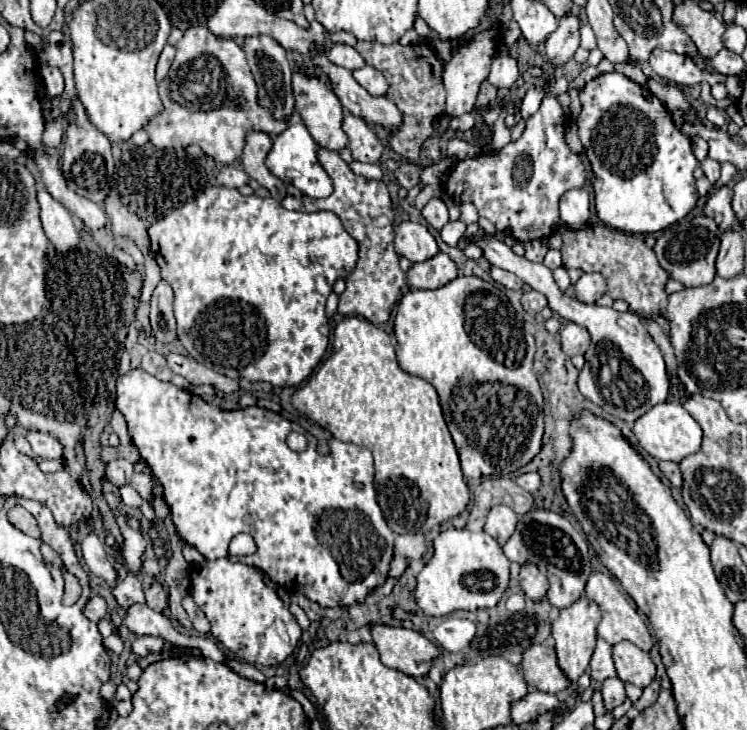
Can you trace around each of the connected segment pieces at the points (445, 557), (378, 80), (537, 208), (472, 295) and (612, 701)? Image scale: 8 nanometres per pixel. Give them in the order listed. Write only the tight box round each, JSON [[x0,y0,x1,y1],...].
[[415,528,509,616],[353,66,387,96],[445,94,587,242],[395,276,543,478],[601,678,625,708]]

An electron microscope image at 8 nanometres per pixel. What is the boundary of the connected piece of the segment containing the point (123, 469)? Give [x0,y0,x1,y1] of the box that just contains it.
[105,458,133,488]

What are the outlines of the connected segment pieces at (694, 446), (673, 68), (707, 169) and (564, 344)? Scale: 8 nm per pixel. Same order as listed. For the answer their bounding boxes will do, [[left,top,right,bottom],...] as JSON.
[[633,400,701,462],[649,50,705,86],[701,158,719,182],[561,322,589,356]]

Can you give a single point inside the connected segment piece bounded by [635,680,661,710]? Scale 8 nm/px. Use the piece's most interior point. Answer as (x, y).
(650, 694)

